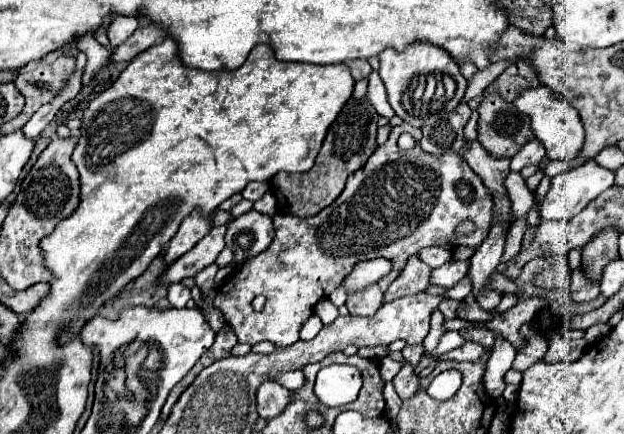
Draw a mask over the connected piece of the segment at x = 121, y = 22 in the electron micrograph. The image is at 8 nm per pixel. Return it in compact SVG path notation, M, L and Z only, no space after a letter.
M111 17L111 25L107 27L107 37L109 37L109 45L115 49L117 45L121 45L139 25L137 17Z

